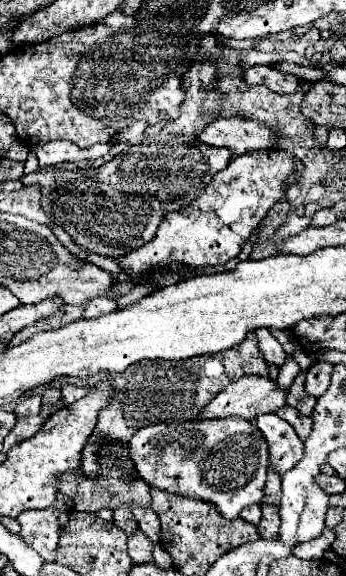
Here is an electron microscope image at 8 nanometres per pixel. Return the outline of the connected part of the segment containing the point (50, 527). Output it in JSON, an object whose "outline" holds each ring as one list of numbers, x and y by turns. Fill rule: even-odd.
{"outline":[[62,494,56,496,56,502,46,510,26,510,17,520,20,523,20,536,24,536,30,546,40,552,42,558,54,558,58,546,58,516,62,512,74,510,74,502]]}

